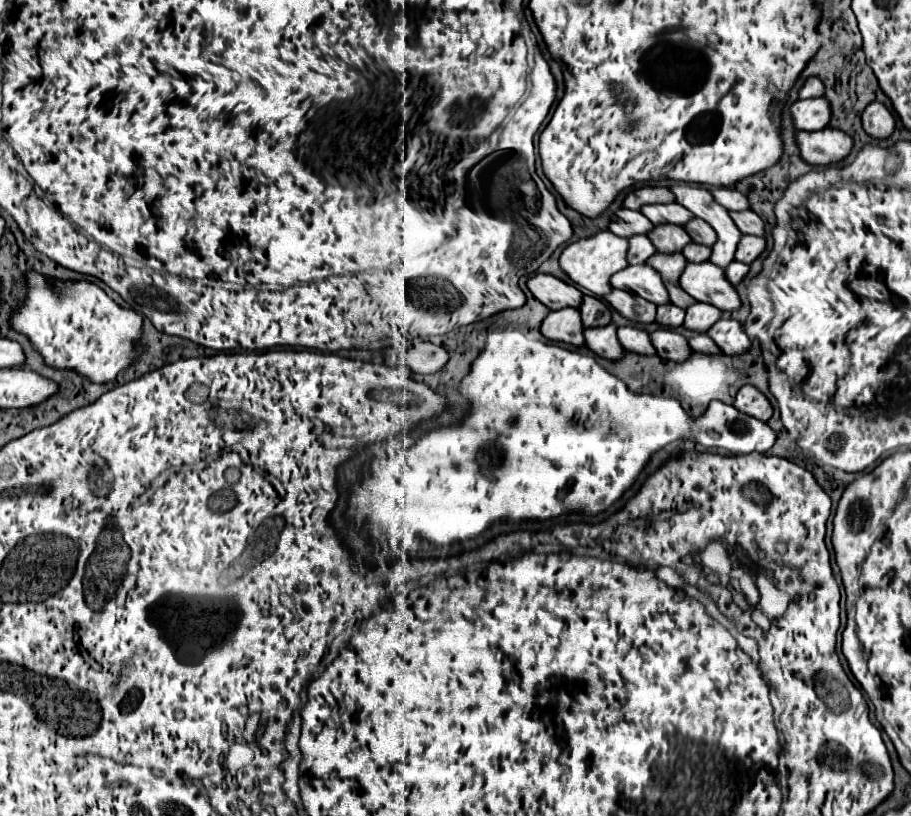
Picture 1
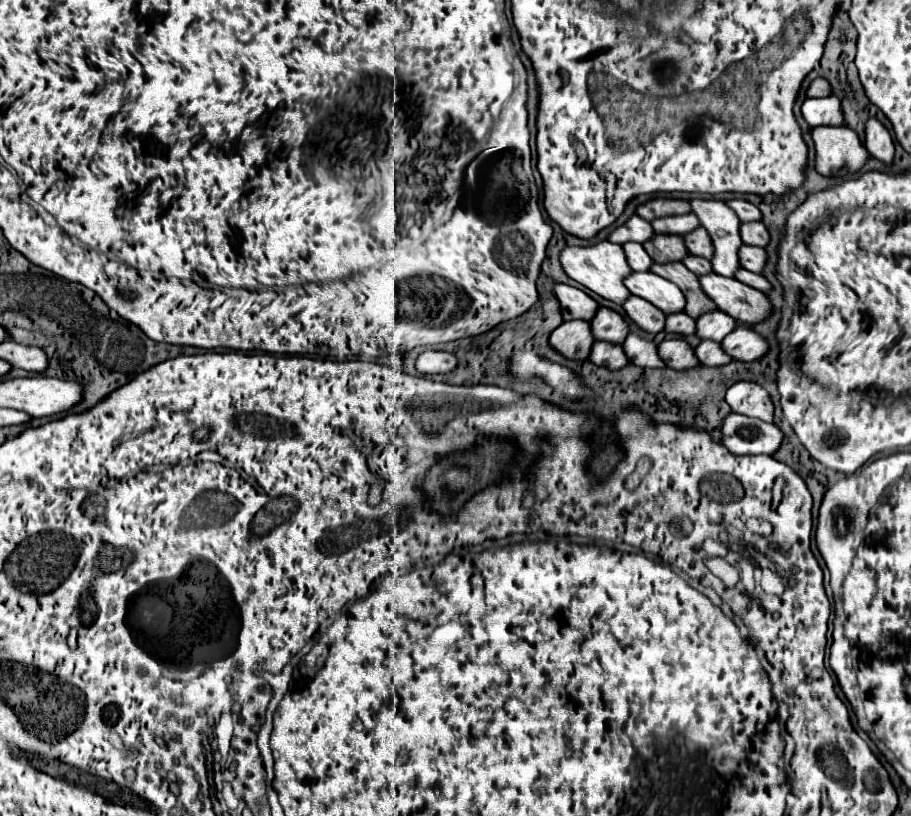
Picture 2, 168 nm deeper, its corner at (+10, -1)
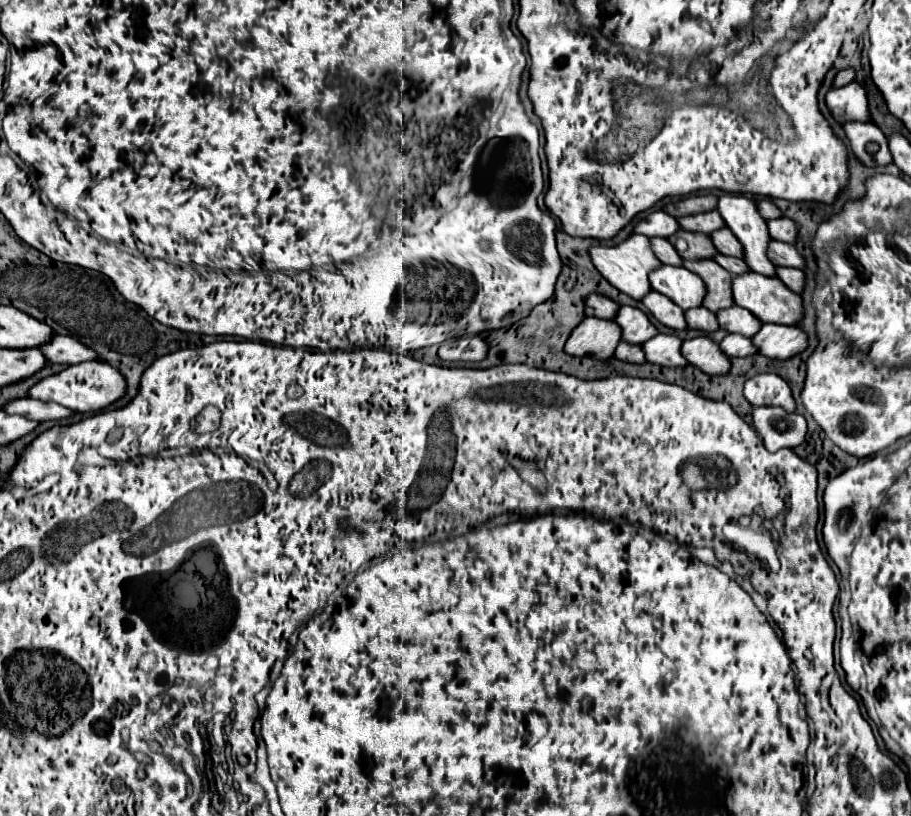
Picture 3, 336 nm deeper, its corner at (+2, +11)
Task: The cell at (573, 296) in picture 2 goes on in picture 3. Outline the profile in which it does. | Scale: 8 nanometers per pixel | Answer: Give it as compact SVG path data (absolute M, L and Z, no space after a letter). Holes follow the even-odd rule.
M589 295L589 301L585 301L585 315L597 317L597 319L613 319L617 315L619 305L607 297L601 295Z

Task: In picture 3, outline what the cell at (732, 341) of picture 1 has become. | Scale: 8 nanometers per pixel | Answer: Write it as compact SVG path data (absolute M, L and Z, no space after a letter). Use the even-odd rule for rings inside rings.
M765 323L751 341L765 357L783 361L803 353L809 345L805 331L801 331L799 327L777 325L777 323Z

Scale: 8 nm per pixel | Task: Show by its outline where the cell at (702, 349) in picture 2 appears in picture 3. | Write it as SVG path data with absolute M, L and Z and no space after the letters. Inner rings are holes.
M727 335L719 345L729 357L749 357L757 353L757 347L751 343L751 339L743 335Z

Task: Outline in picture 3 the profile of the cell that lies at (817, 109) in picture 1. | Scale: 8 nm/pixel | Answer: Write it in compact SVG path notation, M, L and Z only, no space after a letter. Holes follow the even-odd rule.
M859 83L845 85L841 89L831 89L825 97L827 107L835 121L849 123L849 121L871 121L869 117L869 101L867 93Z

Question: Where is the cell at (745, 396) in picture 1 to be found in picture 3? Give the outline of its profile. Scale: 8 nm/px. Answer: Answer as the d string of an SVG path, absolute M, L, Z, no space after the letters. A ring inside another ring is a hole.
M759 373L745 383L745 397L753 407L779 405L785 411L795 411L795 399L785 379L775 373Z

